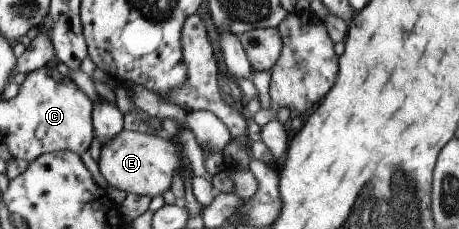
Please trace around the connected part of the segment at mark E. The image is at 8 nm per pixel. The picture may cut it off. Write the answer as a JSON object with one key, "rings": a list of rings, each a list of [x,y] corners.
{"rings":[[[121,129],[119,134],[113,135],[103,144],[96,162],[98,170],[107,185],[109,184],[109,186],[113,186],[117,190],[124,190],[126,193],[147,195],[150,198],[169,190],[173,173],[180,173],[183,163],[184,161],[181,158],[179,147],[176,145],[175,140],[168,140],[161,134],[130,131],[127,129]]]}

